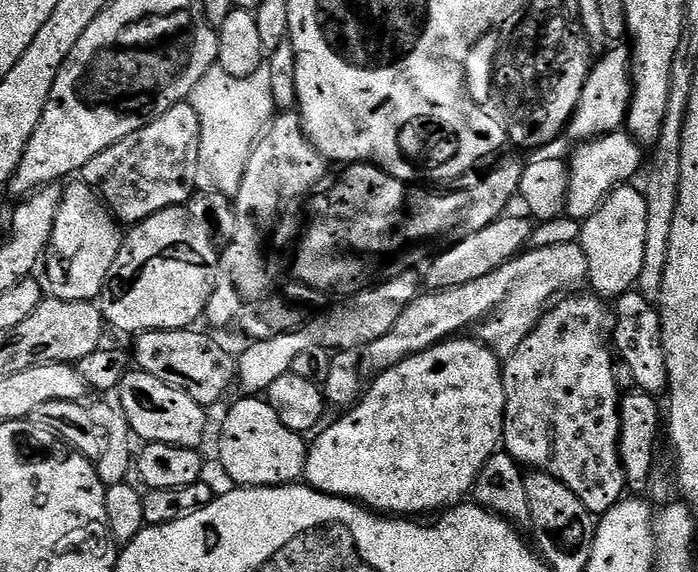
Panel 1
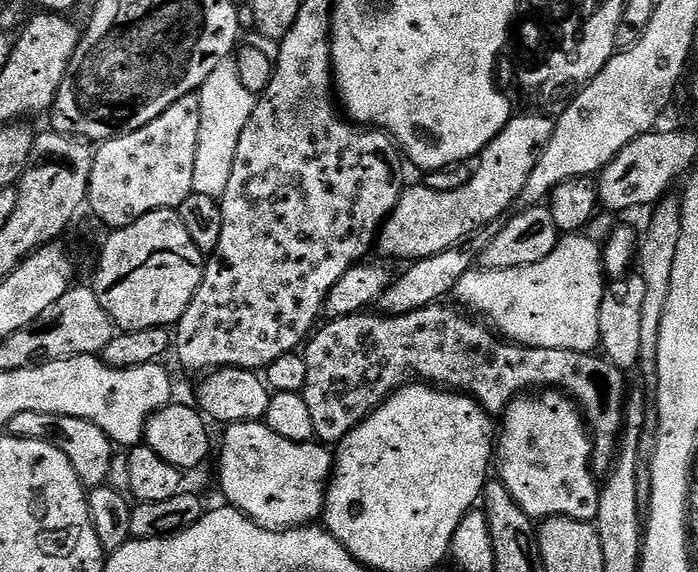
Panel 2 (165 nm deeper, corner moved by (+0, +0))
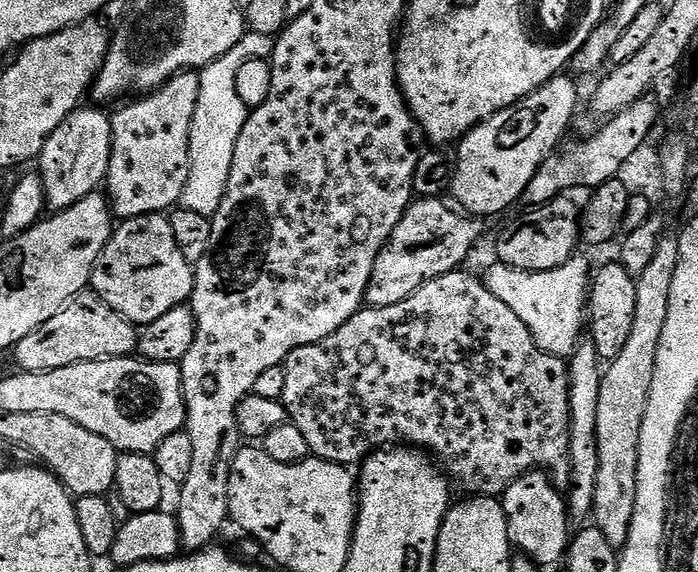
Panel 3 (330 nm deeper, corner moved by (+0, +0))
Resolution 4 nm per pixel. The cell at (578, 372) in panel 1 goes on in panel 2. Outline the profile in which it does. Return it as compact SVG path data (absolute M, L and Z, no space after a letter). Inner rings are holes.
M540 390L516 397L503 413L498 443L494 448L494 468L498 478L510 490L510 498L526 510L531 520L543 522L551 516L595 521L600 505L601 485L592 471L592 441L580 405L559 390Z

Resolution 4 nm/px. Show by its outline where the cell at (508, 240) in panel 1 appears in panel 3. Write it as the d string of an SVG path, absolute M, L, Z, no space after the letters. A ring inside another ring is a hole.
M559 195L545 204L529 207L525 216L520 216L496 240L495 259L508 268L523 272L545 272L554 270L566 263L571 256L577 255L576 243L581 243L581 209L576 208L567 195Z

